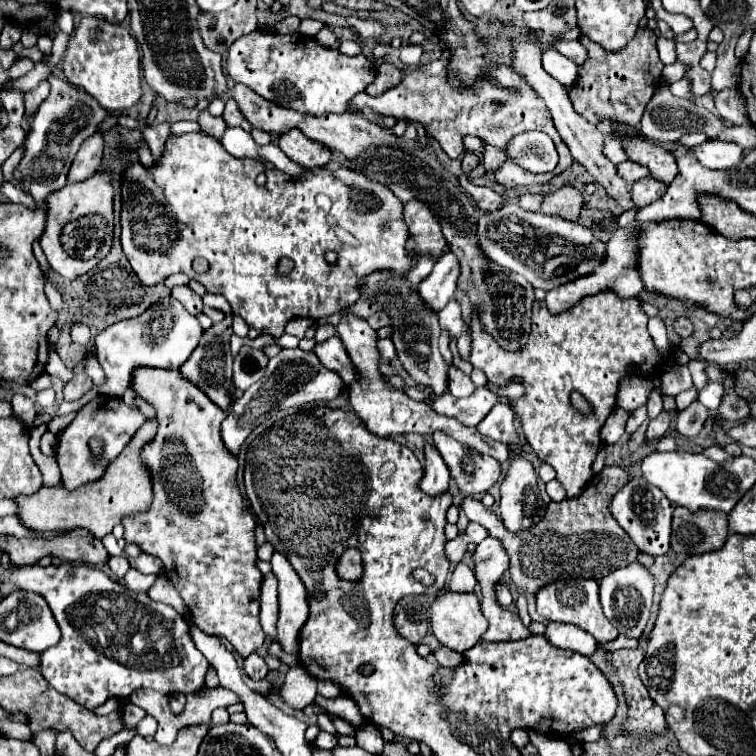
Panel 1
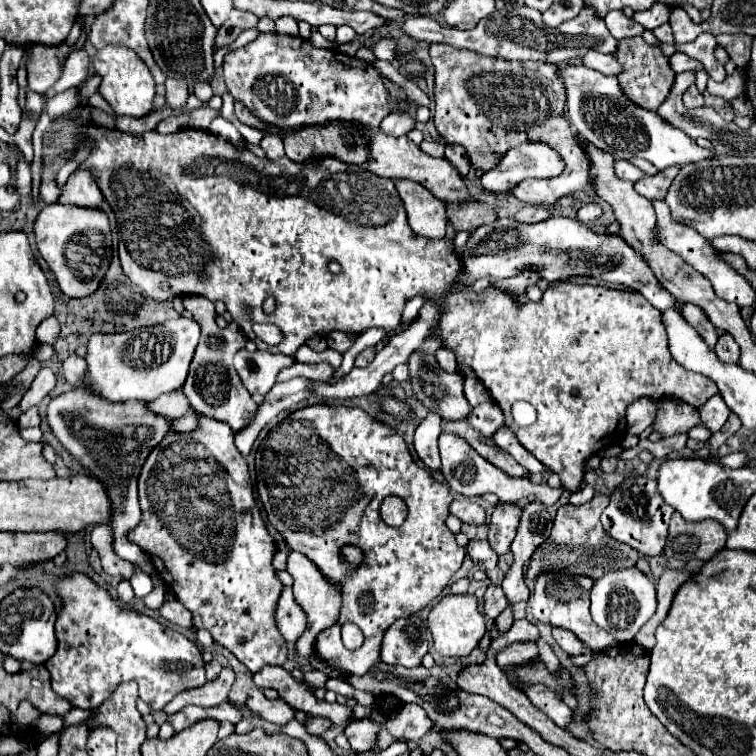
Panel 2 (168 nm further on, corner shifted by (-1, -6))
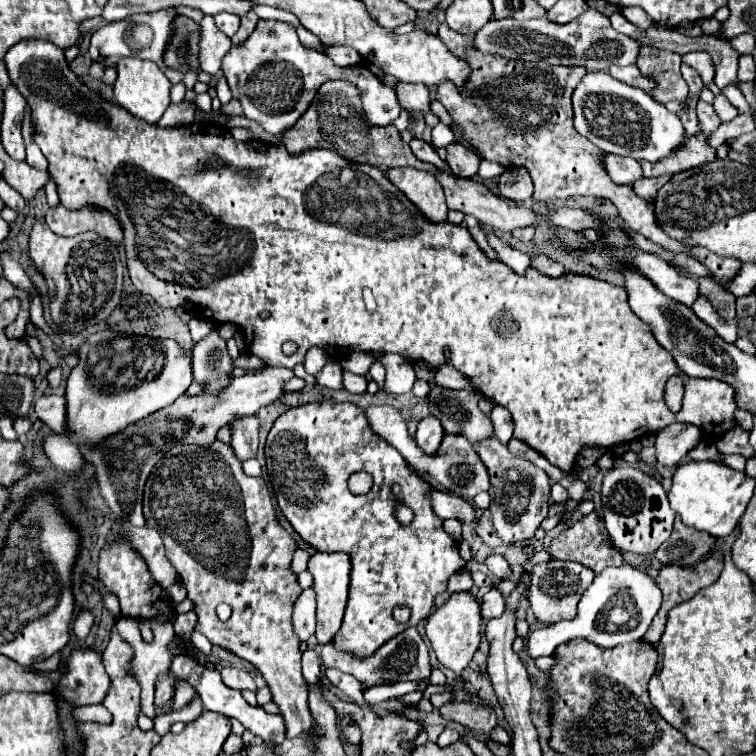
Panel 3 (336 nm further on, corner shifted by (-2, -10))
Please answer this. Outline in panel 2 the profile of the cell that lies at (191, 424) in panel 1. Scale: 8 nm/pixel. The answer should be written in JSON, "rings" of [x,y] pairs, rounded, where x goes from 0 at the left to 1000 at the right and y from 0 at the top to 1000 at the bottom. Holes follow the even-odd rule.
{"rings":[[[263,550],[266,563],[258,571],[250,574],[224,574],[216,587],[205,590],[202,598],[197,601],[194,611],[189,614],[187,630],[184,630],[184,664],[187,664],[187,675],[189,675],[189,688],[184,690],[181,698],[176,698],[171,704],[171,714],[184,720],[189,730],[194,730],[200,735],[200,743],[205,749],[205,754],[210,757],[210,762],[218,767],[218,775],[234,788],[234,794],[253,810],[255,815],[255,828],[258,831],[271,831],[279,836],[282,847],[292,854],[298,854],[306,865],[311,865],[332,889],[343,889],[348,881],[374,881],[380,876],[380,849],[377,844],[369,839],[366,825],[364,825],[364,807],[366,807],[366,794],[372,788],[374,772],[369,770],[364,751],[358,746],[361,733],[366,730],[364,722],[364,712],[356,709],[353,698],[351,698],[351,688],[348,680],[340,669],[337,653],[335,653],[335,635],[329,630],[329,619],[324,606],[316,601],[316,595],[311,593],[311,574],[306,566],[300,566],[300,561],[279,556],[274,550]]]}

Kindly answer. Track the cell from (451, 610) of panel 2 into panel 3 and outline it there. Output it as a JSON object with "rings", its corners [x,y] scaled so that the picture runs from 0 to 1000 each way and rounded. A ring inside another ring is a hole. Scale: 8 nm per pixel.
{"rings":[[[603,783],[593,791],[590,799],[577,804],[563,823],[563,844],[571,852],[571,860],[577,862],[577,870],[582,878],[595,884],[598,889],[608,892],[624,873],[627,862],[635,854],[635,831],[638,831],[638,815],[635,815],[635,802],[627,794],[622,783]]]}

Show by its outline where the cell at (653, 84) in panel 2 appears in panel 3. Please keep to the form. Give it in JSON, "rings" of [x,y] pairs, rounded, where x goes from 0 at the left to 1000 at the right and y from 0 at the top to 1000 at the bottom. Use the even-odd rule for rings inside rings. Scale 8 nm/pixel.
{"rings":[[[847,61],[841,87],[854,103],[868,108],[868,116],[860,122],[860,127],[873,138],[907,132],[910,114],[899,98],[899,85],[899,71],[870,66],[862,61]]]}

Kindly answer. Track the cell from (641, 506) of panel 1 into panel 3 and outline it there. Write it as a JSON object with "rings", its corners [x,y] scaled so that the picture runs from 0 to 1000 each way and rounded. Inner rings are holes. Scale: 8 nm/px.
{"rings":[[[823,616],[804,622],[796,635],[796,688],[807,717],[823,730],[865,733],[889,706],[892,677],[884,667],[881,648],[865,630]]]}

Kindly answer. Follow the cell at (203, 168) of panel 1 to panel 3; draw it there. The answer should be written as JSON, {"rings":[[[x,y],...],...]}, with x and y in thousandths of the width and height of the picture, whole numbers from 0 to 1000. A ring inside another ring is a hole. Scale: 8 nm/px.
{"rings":[[[29,53],[19,58],[8,71],[8,90],[13,98],[13,106],[21,111],[26,124],[34,130],[37,140],[42,143],[42,156],[48,167],[45,188],[53,193],[56,204],[66,214],[63,228],[74,241],[79,267],[93,275],[103,278],[108,272],[132,272],[146,280],[156,275],[156,286],[172,288],[172,299],[161,299],[164,307],[172,307],[172,328],[167,331],[167,352],[172,370],[177,381],[188,389],[196,389],[206,397],[214,407],[246,407],[257,421],[270,423],[286,423],[286,426],[307,426],[312,429],[320,442],[325,444],[329,466],[344,471],[354,484],[378,484],[389,487],[392,481],[402,479],[405,466],[413,458],[426,460],[437,474],[452,476],[460,471],[460,466],[479,463],[479,466],[524,466],[532,471],[540,471],[545,476],[561,476],[571,487],[579,487],[590,474],[587,463],[595,463],[595,479],[603,489],[608,489],[646,529],[653,534],[667,537],[677,553],[680,553],[680,579],[688,579],[701,593],[714,598],[720,606],[730,608],[733,616],[738,616],[746,624],[757,624],[757,616],[762,614],[762,603],[775,590],[791,590],[791,593],[810,593],[815,587],[825,587],[833,582],[841,582],[857,571],[870,571],[881,566],[889,558],[910,558],[923,566],[929,566],[931,579],[944,585],[952,579],[960,569],[971,563],[971,516],[952,505],[952,503],[926,503],[926,500],[910,500],[905,503],[905,532],[897,548],[886,545],[878,534],[878,511],[881,503],[892,495],[899,497],[899,487],[894,487],[894,479],[878,460],[873,460],[870,450],[862,444],[857,429],[852,429],[831,405],[828,384],[820,378],[812,378],[807,373],[796,373],[780,365],[765,365],[765,362],[746,362],[741,368],[725,368],[704,354],[698,354],[696,365],[680,362],[677,354],[672,354],[667,347],[646,344],[643,336],[632,328],[632,323],[624,317],[619,304],[611,299],[601,299],[595,294],[571,296],[566,294],[545,270],[542,265],[511,235],[511,230],[487,217],[471,217],[458,209],[452,209],[444,201],[437,198],[410,198],[394,206],[381,204],[376,193],[362,193],[347,185],[333,185],[333,190],[320,190],[307,183],[307,177],[286,167],[280,161],[270,164],[251,164],[251,167],[235,167],[235,169],[212,169],[206,164],[193,164],[190,159],[180,159],[175,151],[164,148],[156,138],[138,135],[130,124],[124,124],[119,116],[114,116],[93,93],[90,82],[85,79],[85,66],[71,61],[61,53]],[[143,243],[156,246],[159,262],[148,265],[143,254]],[[185,307],[190,307],[190,331],[185,325]],[[344,413],[357,413],[360,421],[347,422]],[[389,452],[394,463],[386,471],[373,468],[373,455]]]}

